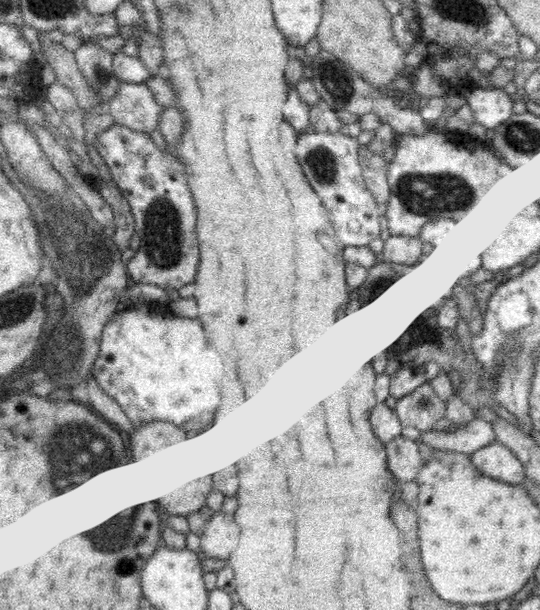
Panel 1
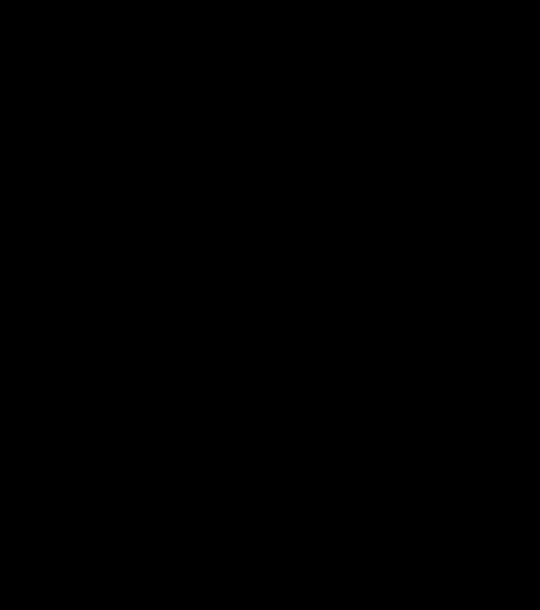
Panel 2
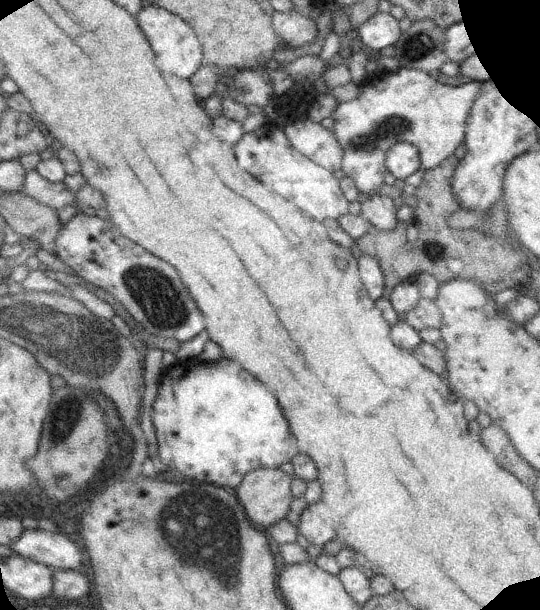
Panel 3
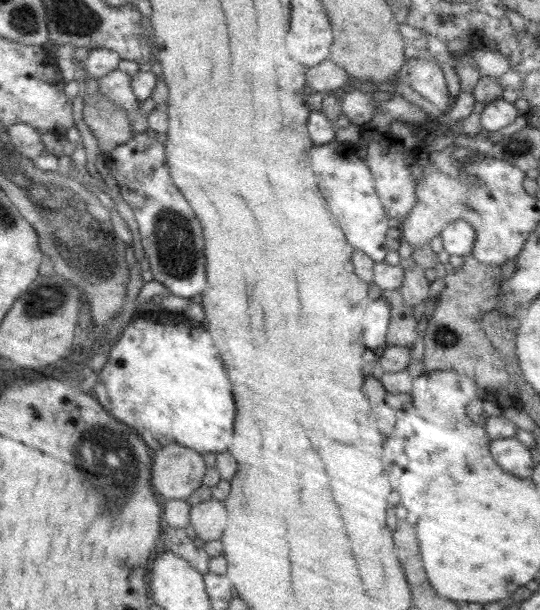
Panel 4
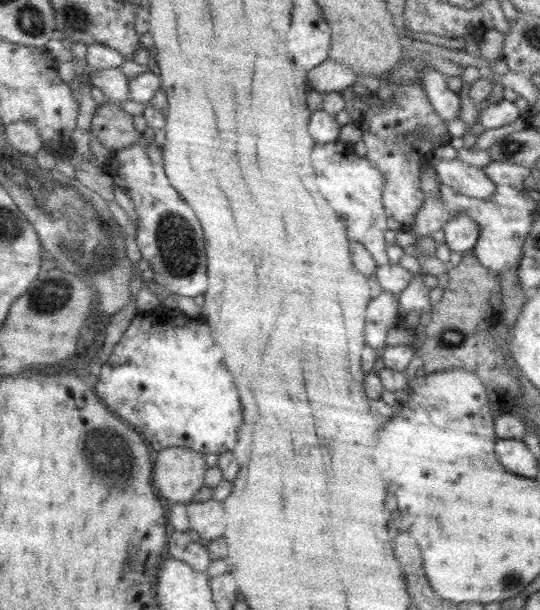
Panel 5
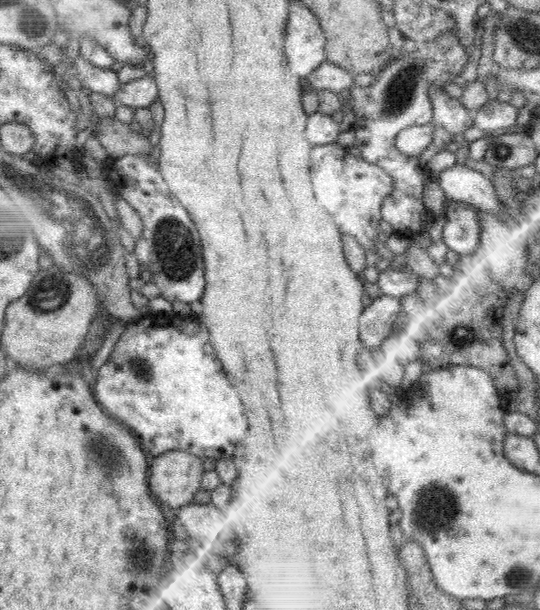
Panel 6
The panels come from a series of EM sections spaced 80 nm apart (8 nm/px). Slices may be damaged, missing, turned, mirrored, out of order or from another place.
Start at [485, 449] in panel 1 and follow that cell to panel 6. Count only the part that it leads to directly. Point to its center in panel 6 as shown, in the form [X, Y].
[519, 450]

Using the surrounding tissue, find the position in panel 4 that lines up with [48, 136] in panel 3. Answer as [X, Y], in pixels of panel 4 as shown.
[155, 51]

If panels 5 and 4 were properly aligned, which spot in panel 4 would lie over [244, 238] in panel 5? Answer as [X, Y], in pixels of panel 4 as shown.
[244, 238]

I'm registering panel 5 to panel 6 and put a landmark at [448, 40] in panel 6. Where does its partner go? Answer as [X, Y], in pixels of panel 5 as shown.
[452, 36]

